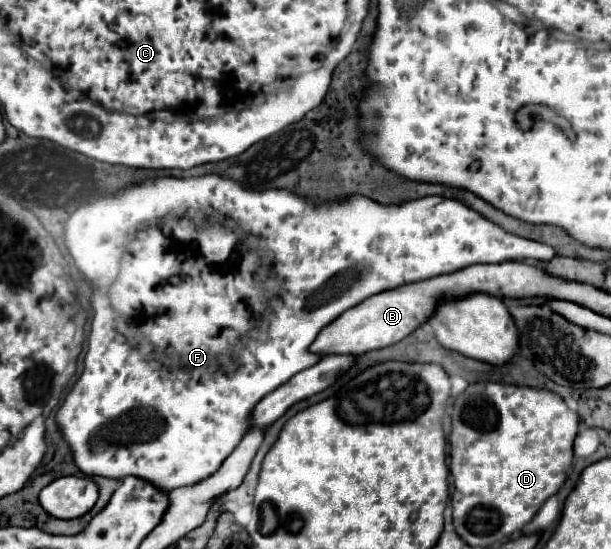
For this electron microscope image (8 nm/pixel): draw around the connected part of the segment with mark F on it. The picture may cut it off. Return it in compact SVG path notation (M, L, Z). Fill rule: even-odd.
M202 174L194 178L152 178L150 182L144 182L142 186L130 186L130 190L126 190L124 186L122 190L116 190L114 194L98 196L92 202L84 202L64 222L64 246L67 246L70 258L74 260L74 266L78 268L80 278L90 282L94 290L90 296L92 326L90 326L90 338L88 338L88 352L84 356L84 372L74 382L74 386L66 394L64 404L60 406L56 414L58 430L72 450L74 464L84 476L104 476L112 480L138 476L164 492L170 492L180 486L194 486L206 480L208 476L212 476L222 466L224 458L230 456L232 450L240 444L240 438L248 432L250 412L254 410L256 402L262 400L272 390L276 390L278 386L282 386L294 374L298 374L304 368L310 368L322 358L322 354L314 354L310 350L312 342L316 340L322 328L334 322L334 318L338 318L348 308L354 308L362 300L382 290L390 290L406 282L418 282L432 276L450 274L460 268L466 268L468 264L490 264L490 262L504 262L504 260L548 262L556 256L556 252L550 246L508 234L500 226L482 218L472 208L464 206L462 202L442 198L442 196L426 196L426 198L408 200L402 204L380 204L362 194L348 194L340 200L316 202L308 196L294 194L294 190L282 190L282 188L250 190L250 188L244 188L240 182L234 182L232 178L224 178L220 174ZM140 344L148 346L150 350L148 356L140 354L138 350Z

